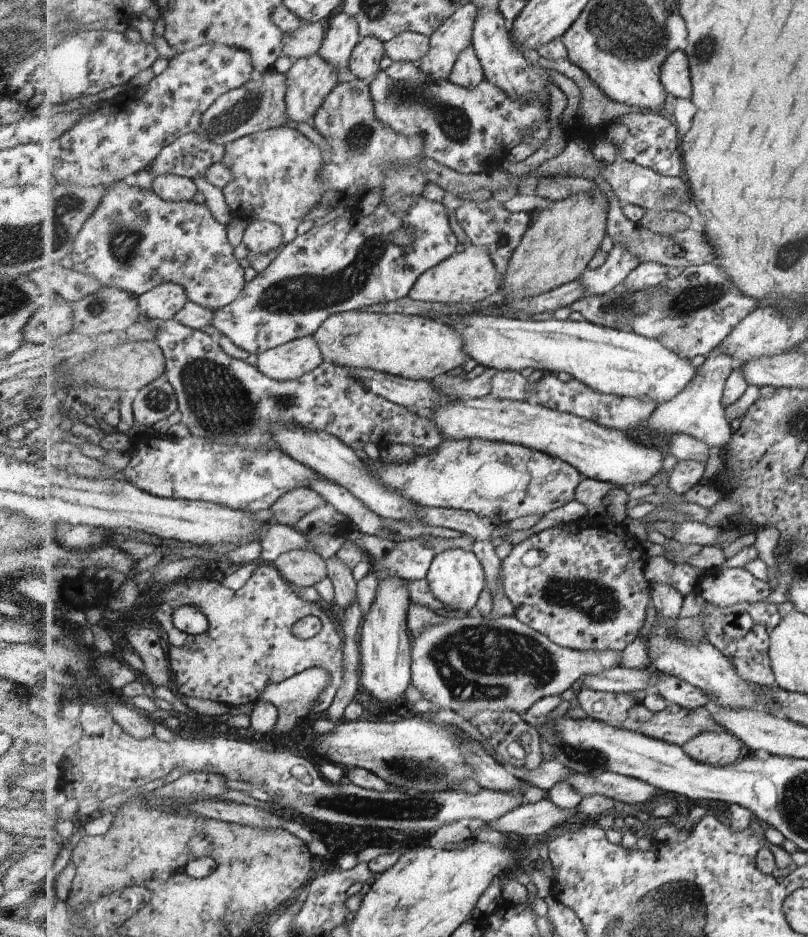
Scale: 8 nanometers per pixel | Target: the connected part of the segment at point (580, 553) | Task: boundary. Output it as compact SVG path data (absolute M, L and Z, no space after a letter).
M594 517L565 523L545 529L515 545L511 556L502 559L504 588L514 607L513 614L523 624L551 637L555 644L582 651L621 652L640 635L654 588L645 578L646 556L640 541L628 531L621 534L617 530L599 530L599 523L600 520Z

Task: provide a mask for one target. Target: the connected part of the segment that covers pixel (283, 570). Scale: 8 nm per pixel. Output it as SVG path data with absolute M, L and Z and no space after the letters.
M289 550L281 553L273 564L281 575L291 584L315 586L328 575L326 560L309 550Z

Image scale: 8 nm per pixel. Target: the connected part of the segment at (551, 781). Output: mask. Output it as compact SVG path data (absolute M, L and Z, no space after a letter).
M557 759L543 762L541 766L533 768L533 770L526 770L525 768L512 768L509 772L518 779L525 780L537 788L543 788L548 792L559 781L568 781L575 776L575 771L567 768L565 764L561 764Z

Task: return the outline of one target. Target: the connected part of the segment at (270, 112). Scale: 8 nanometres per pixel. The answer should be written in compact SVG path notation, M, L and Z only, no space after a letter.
M274 70L256 74L243 86L234 88L231 92L221 96L214 106L207 110L197 136L201 136L203 140L211 140L211 142L220 145L227 145L259 131L293 124L293 128L304 132L316 143L323 144L324 137L315 130L312 123L295 124L295 122L291 122L286 104L287 89L286 74L279 74Z

